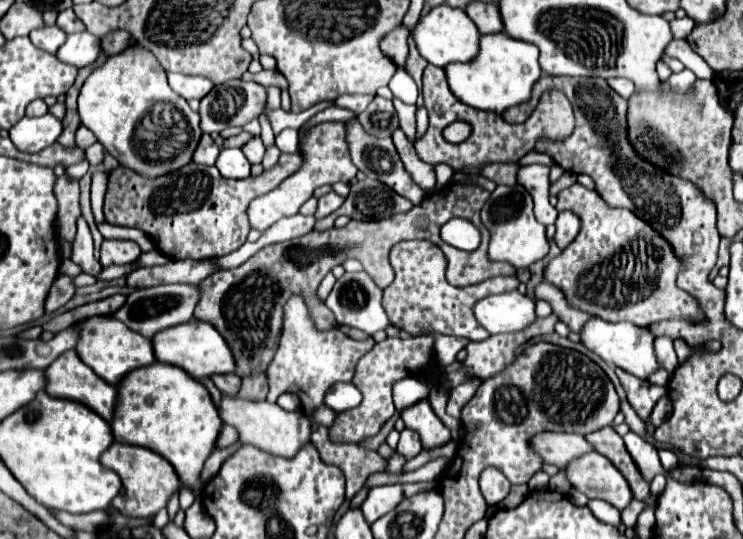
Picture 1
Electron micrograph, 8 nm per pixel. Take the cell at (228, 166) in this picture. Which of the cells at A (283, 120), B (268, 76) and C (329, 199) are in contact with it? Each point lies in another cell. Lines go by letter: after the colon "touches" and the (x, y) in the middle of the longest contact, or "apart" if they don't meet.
A: apart
B: apart
C: apart

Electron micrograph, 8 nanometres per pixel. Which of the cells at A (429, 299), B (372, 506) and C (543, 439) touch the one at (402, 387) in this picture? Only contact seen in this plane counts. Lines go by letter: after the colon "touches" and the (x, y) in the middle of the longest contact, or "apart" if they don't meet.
A: apart
B: apart
C: apart

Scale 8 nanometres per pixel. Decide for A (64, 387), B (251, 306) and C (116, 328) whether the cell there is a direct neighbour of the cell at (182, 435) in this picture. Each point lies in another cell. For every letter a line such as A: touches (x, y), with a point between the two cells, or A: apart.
A: touches (115, 405)
B: apart
C: touches (135, 369)

